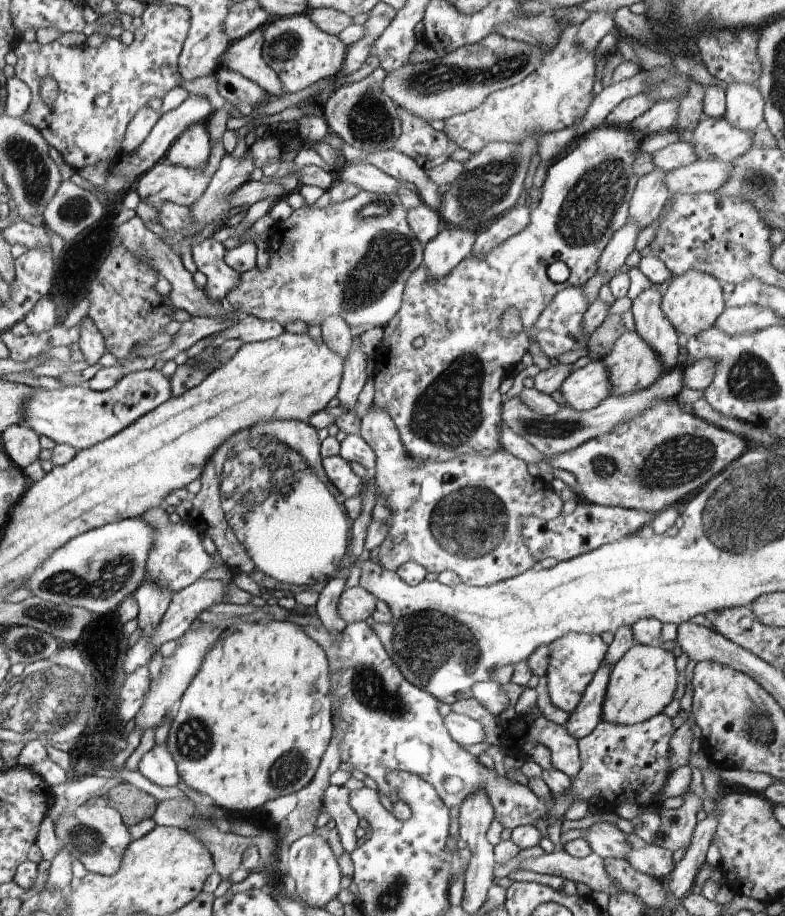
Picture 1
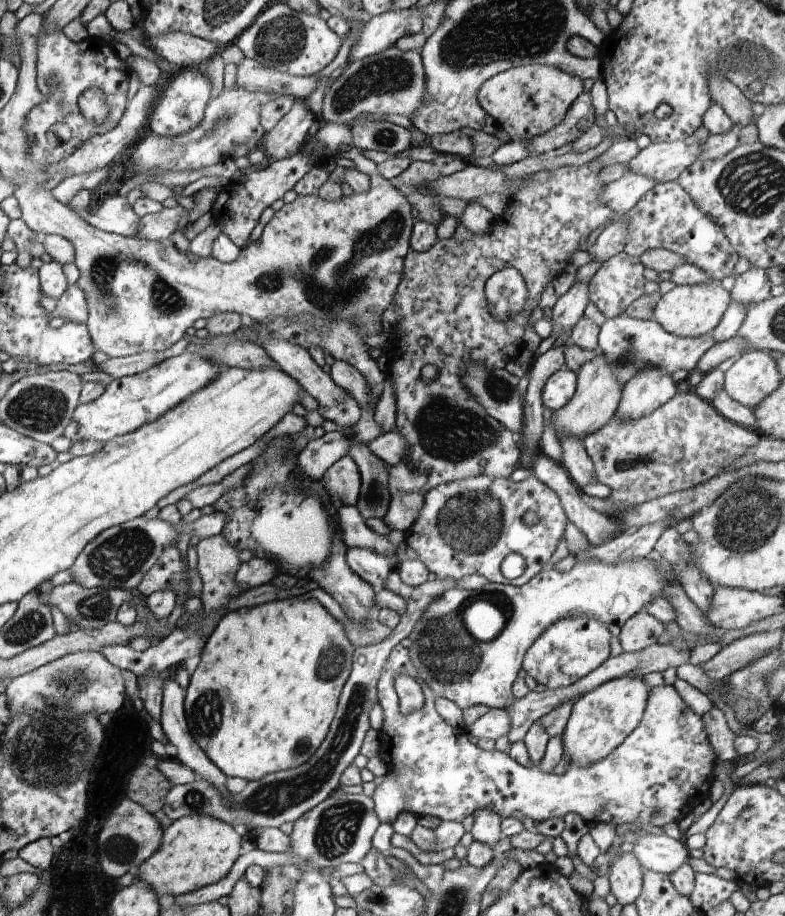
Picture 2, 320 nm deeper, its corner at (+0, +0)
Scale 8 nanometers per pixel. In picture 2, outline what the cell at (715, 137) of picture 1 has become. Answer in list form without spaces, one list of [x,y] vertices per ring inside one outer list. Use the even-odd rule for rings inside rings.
[[[693,135],[671,143],[652,143],[625,165],[630,173],[650,177],[657,183],[675,181],[688,165],[697,160],[701,144]]]

